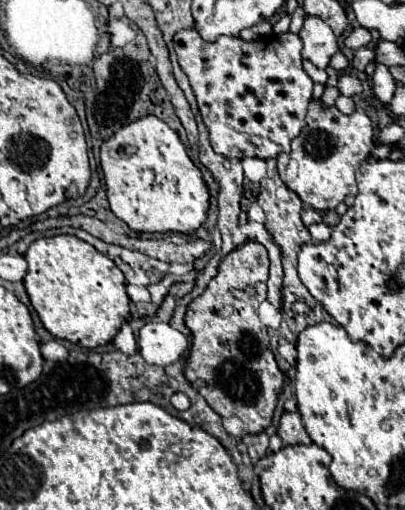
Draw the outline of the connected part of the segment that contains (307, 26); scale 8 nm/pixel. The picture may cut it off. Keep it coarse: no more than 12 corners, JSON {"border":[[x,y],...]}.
{"border":[[305,17],[299,37],[303,59],[327,69],[339,51],[331,27]]}

